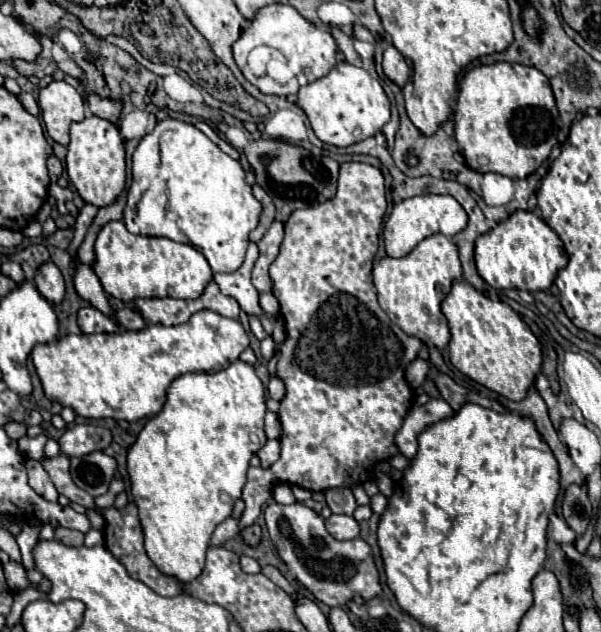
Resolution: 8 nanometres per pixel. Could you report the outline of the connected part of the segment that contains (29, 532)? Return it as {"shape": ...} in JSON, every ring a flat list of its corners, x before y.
{"shape":[[27,523,23,526,22,532,16,537,21,552,22,564,27,571,34,566,32,549,37,541,40,528,40,526]]}

